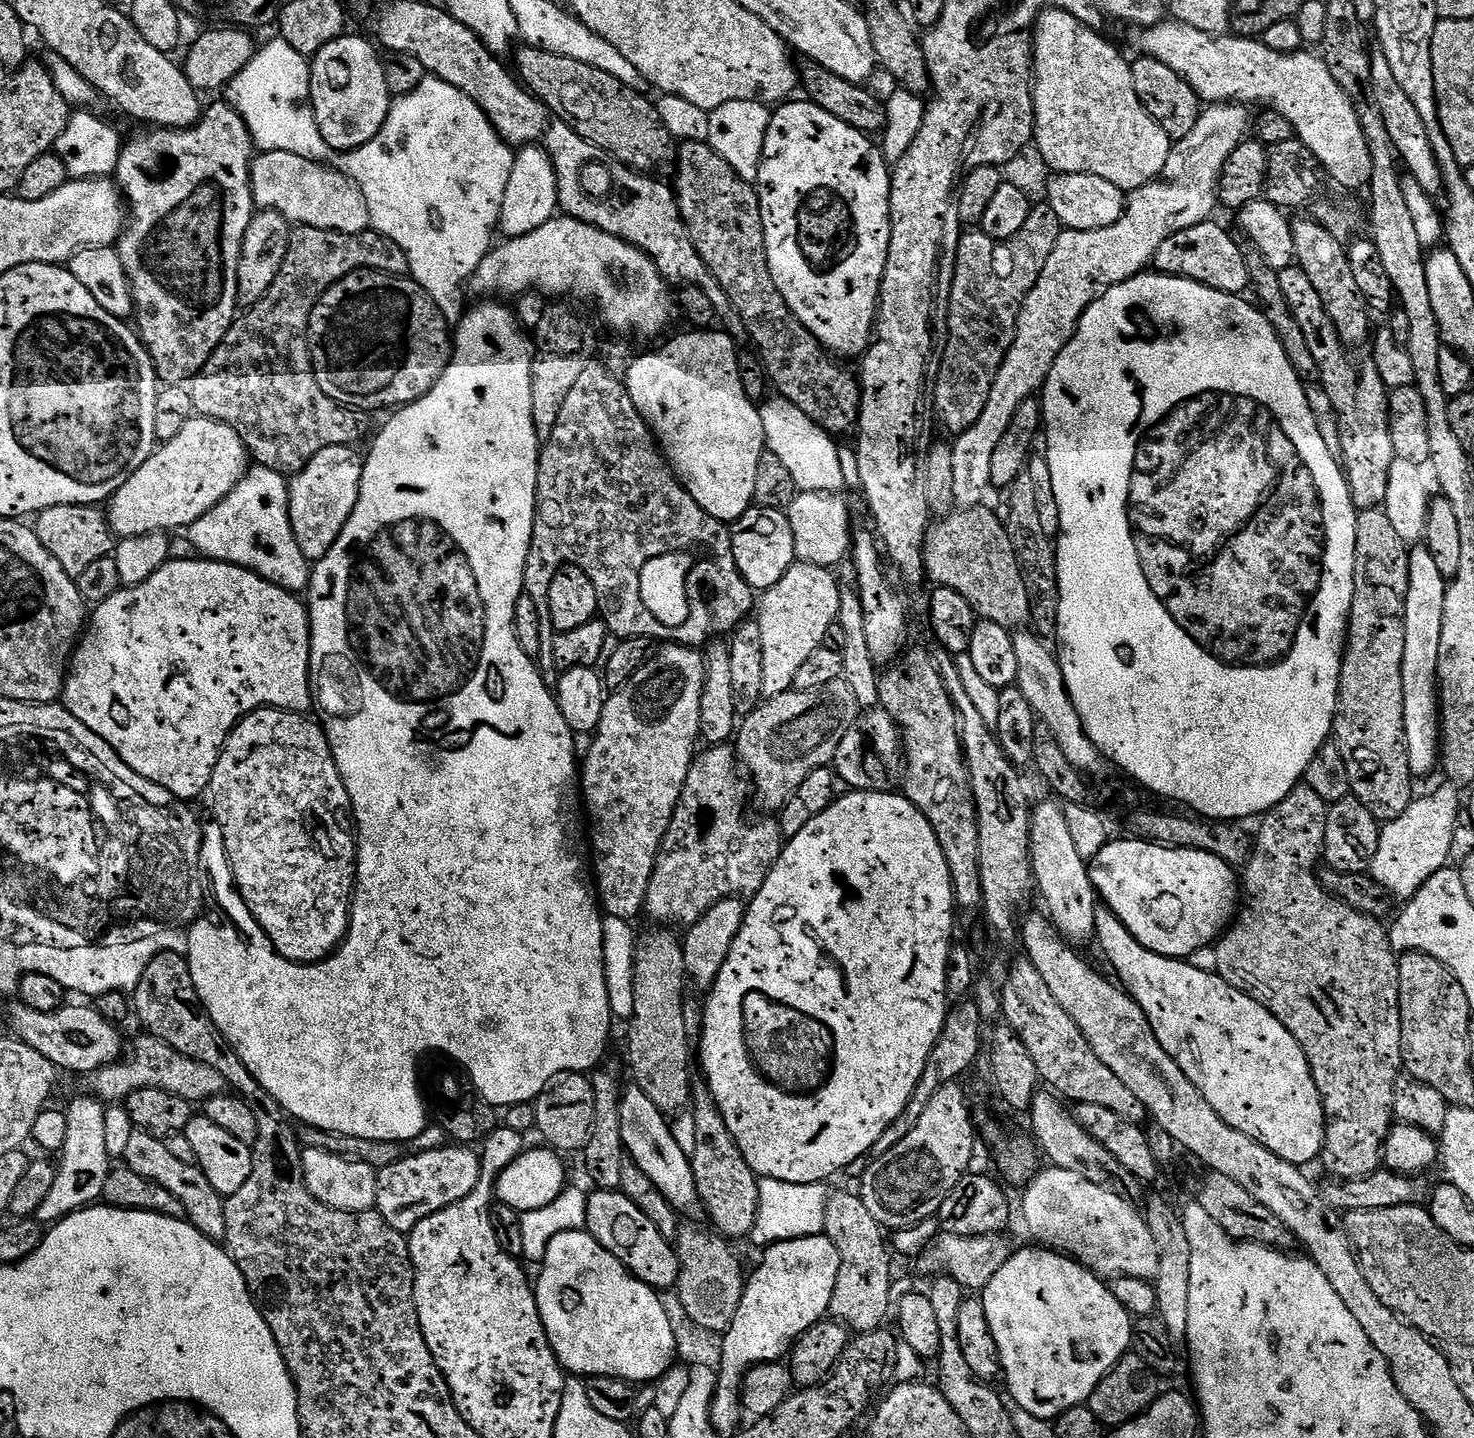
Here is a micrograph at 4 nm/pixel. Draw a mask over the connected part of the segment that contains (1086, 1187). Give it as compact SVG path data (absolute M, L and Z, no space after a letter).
M1051 1166L1037 1171L1022 1193L1024 1193L1024 1224L1028 1227L1029 1234L1036 1239L1033 1241L1037 1245L1072 1257L1083 1268L1089 1268L1101 1278L1129 1276L1153 1281L1158 1274L1157 1247L1153 1235L1147 1228L1145 1217L1137 1205L1118 1198L1118 1194L1110 1194L1110 1190L1102 1190L1102 1186L1094 1186L1094 1182L1086 1182L1086 1178L1078 1178L1078 1174L1070 1174L1070 1170Z

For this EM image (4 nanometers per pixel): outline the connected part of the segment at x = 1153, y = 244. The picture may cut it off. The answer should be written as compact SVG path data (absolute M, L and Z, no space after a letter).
M1235 102L1205 107L1200 113L1198 122L1194 122L1194 130L1190 130L1186 138L1173 143L1170 158L1166 158L1166 166L1162 166L1159 176L1146 186L1131 189L1127 193L1124 213L1122 218L1118 218L1118 222L1114 222L1114 226L1077 232L1061 231L1046 267L1042 269L1034 290L1030 290L1022 306L1016 323L1016 340L1010 346L994 378L994 386L990 386L990 398L986 398L986 406L982 406L982 414L978 414L974 426L970 426L970 430L959 433L952 444L954 498L961 509L967 510L985 503L984 491L992 488L990 462L994 458L994 449L998 447L998 442L1002 442L1002 434L1006 434L1014 414L1018 414L1018 406L1022 406L1022 402L1033 399L1043 389L1058 354L1062 354L1062 350L1072 341L1072 336L1086 309L1098 297L1106 294L1106 290L1145 271L1151 265L1158 246L1162 246L1166 238L1174 238L1174 234L1190 226L1205 223L1212 216L1211 212L1218 208L1220 174L1230 154L1244 142L1249 133L1252 122L1249 112L1251 111L1245 105Z

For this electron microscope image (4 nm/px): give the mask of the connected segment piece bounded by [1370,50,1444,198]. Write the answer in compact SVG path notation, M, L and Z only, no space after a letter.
M1380 50L1371 53L1370 82L1374 82L1374 102L1378 106L1378 114L1382 114L1382 122L1386 122L1386 130L1390 135L1391 144L1395 146L1397 157L1407 168L1405 171L1431 198L1439 197L1443 193L1444 180L1441 170L1430 146L1426 126L1419 118L1417 109L1410 102L1408 95L1398 86L1390 65Z

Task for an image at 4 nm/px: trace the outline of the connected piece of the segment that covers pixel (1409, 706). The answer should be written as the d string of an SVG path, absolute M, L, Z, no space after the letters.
M1416 546L1408 553L1408 593L1404 599L1406 646L1402 654L1402 691L1405 699L1405 748L1413 777L1428 776L1437 771L1440 755L1440 709L1438 707L1438 646L1442 642L1442 606L1444 576L1434 566L1427 547Z

